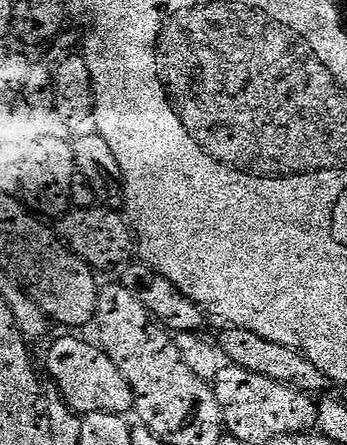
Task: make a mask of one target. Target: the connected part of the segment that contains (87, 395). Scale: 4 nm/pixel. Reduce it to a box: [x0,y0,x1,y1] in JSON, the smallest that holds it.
[47,338,135,415]

